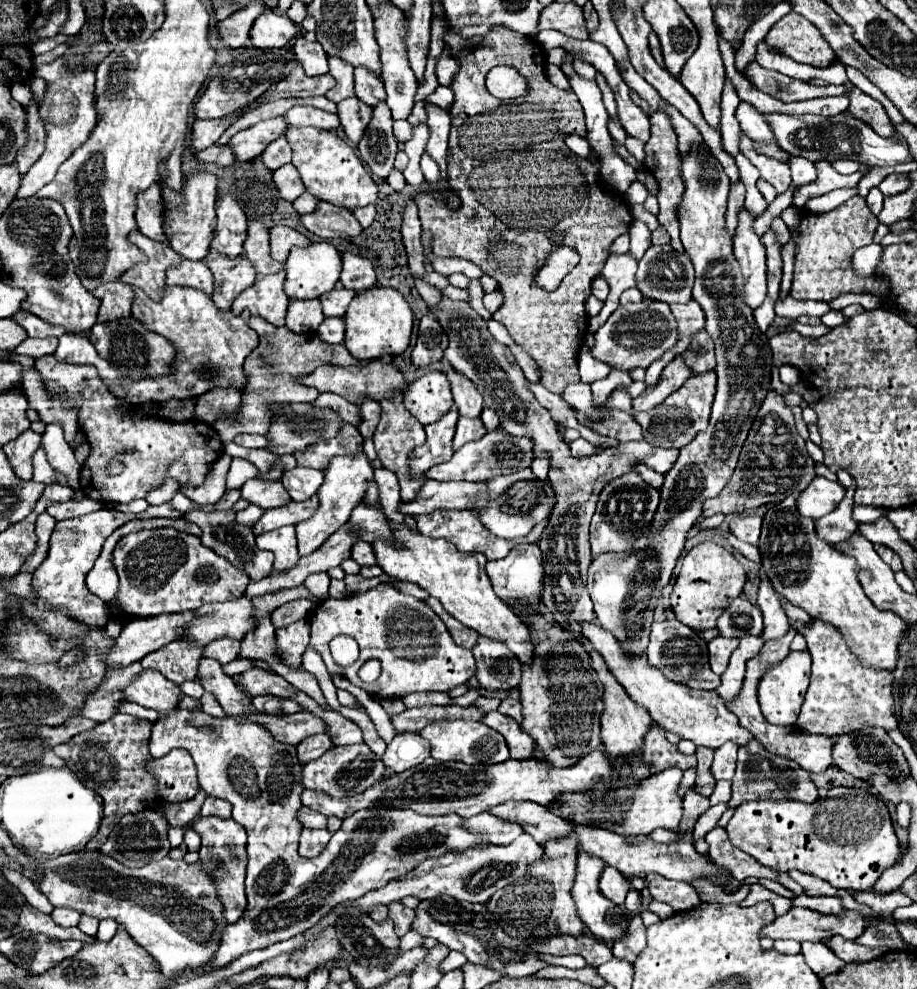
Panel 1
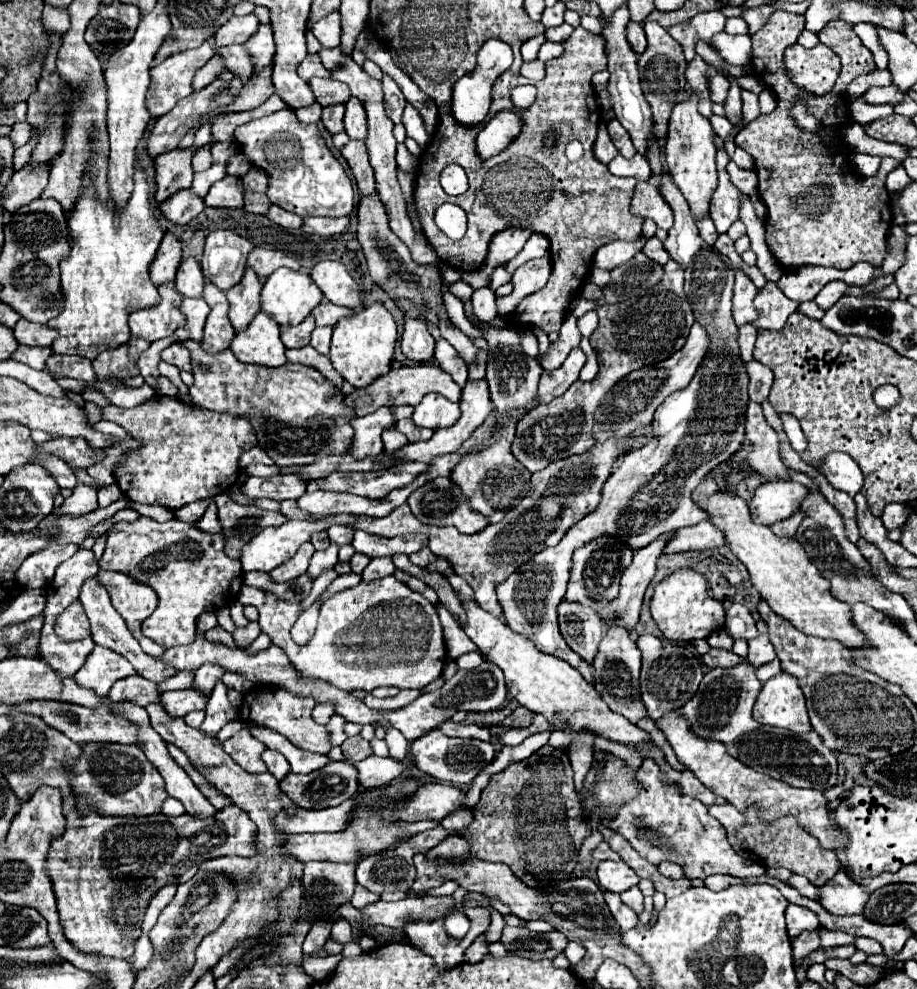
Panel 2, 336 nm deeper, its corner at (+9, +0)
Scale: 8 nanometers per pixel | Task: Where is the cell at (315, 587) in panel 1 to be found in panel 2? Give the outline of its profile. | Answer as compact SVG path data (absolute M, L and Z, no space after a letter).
M334 525L328 529L328 537L332 543L336 545L344 545L344 543L352 543L352 535L354 535L354 529L350 527L342 527L342 525Z

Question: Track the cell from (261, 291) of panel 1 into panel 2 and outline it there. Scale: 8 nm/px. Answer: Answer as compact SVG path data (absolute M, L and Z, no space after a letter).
M258 311L258 315L244 331L238 331L230 349L244 363L280 367L286 361L286 347L280 341L278 323L264 311Z

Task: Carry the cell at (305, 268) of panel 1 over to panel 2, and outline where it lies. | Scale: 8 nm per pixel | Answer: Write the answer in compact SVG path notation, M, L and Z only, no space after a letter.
M276 269L262 289L262 311L280 325L298 325L322 301L322 291L304 271Z

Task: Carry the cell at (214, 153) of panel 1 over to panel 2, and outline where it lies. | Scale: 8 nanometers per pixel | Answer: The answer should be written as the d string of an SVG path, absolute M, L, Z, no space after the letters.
M190 187L176 191L174 195L170 195L162 205L160 205L162 213L174 221L174 223L190 223L190 219L194 219L202 209L204 209L204 199L194 195Z

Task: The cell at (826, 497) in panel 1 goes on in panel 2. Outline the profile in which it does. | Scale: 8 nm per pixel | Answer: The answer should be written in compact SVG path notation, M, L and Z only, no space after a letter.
M796 481L762 483L750 503L752 519L760 525L772 525L794 515L808 495L808 487Z

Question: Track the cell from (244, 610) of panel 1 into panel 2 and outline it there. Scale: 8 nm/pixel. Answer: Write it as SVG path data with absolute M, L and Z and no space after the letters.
M96 645L94 651L88 655L86 663L74 675L74 679L82 687L94 689L98 695L106 695L118 679L134 675L134 673L136 671L126 657L122 657L120 653L112 649Z

